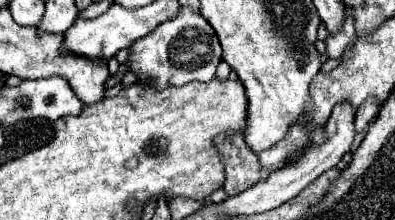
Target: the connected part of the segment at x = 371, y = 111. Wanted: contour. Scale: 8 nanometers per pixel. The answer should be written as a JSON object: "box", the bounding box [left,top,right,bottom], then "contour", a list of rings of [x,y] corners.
{"box":[355,98,379,132],"contour":[[[367,98],[367,100],[359,106],[359,110],[357,110],[357,116],[355,116],[355,130],[357,130],[357,132],[365,130],[365,126],[377,116],[377,112],[379,112],[377,102],[375,102],[373,98]]]}

